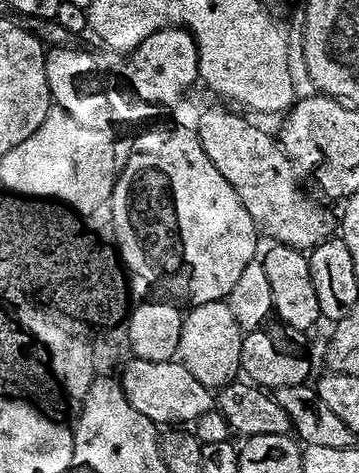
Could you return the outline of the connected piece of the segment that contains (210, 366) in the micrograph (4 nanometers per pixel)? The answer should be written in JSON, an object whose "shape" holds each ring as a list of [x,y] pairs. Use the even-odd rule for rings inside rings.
{"shape":[[[226,301],[192,306],[183,316],[178,357],[201,384],[210,388],[222,388],[228,382],[236,381],[240,373],[239,361],[244,333]]]}

